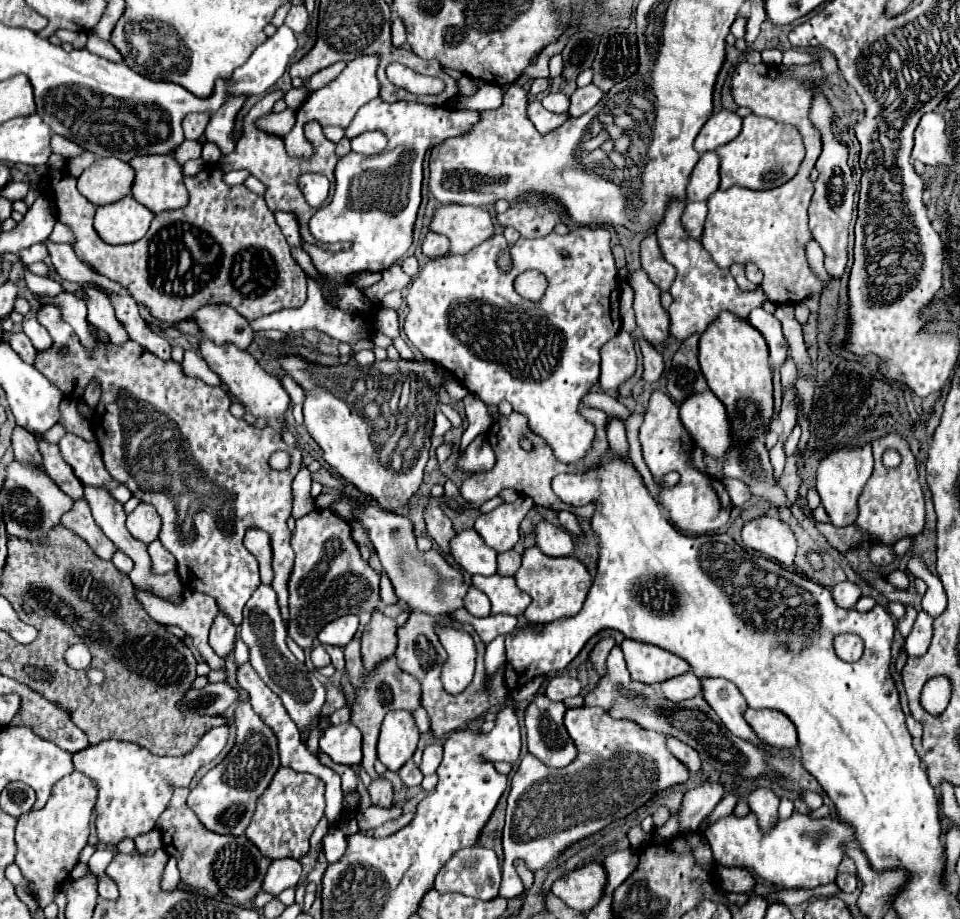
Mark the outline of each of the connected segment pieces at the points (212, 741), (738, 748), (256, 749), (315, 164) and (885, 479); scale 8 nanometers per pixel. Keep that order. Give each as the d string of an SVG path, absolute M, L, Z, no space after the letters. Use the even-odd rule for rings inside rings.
M227 726L207 730L195 748L183 756L155 756L149 750L133 742L105 740L95 746L87 746L73 754L73 766L97 784L95 802L95 830L97 838L105 846L117 846L125 838L137 838L155 828L155 820L161 816L171 800L175 786L189 786L195 772L209 764L227 744Z
M613 646L613 650L607 656L607 676L601 676L595 688L585 696L585 706L599 706L607 710L615 720L631 720L639 724L641 728L661 732L667 736L675 736L677 740L689 744L691 748L699 752L699 756L713 766L713 770L729 776L739 776L743 780L757 780L769 776L769 752L763 752L757 744L751 744L739 736L735 736L727 726L719 720L719 716L711 710L711 706L701 698L695 696L691 700L673 702L667 698L661 698L653 686L639 684L631 680L625 658L619 646Z
M241 694L239 704L233 712L233 724L237 728L235 746L231 752L211 768L191 790L187 798L187 806L197 814L199 822L217 834L241 836L253 816L255 800L263 794L271 778L279 768L279 750L275 732L261 720L261 716L253 710L251 702Z
M269 92L261 102L257 102L249 114L245 116L243 120L243 136L239 138L235 150L227 156L221 156L221 160L217 162L217 166L223 170L223 172L231 172L231 170L247 170L249 174L253 174L255 178L259 178L263 184L265 184L265 200L269 202L267 206L271 210L285 210L285 212L295 212L297 220L299 220L299 226L301 226L301 236L305 242L309 244L315 244L313 236L309 234L309 228L307 228L307 222L309 218L317 212L317 208L311 208L305 198L303 198L303 192L299 188L299 176L307 174L307 172L317 172L317 174L323 174L329 178L331 182L331 190L329 194L333 194L333 186L335 186L335 178L333 178L333 170L335 170L335 164L337 164L337 156L335 156L335 144L329 142L323 134L323 128L317 124L317 122L309 122L305 126L305 136L309 140L313 140L313 146L315 146L315 154L311 160L293 160L285 154L285 146L283 146L283 138L281 136L275 136L275 134L269 134L269 132L263 132L257 128L257 120L271 114L273 112L273 104L283 98L283 92Z
M889 432L881 438L877 438L873 442L873 456L875 456L873 476L869 478L869 482L865 484L865 488L859 496L859 504L857 504L859 514L855 518L855 526L871 538L871 544L867 546L871 562L877 568L885 568L895 560L893 546L897 540L901 540L905 536L917 536L923 532L923 528L925 528L925 498L923 498L921 484L919 484L917 460L903 436L899 436L897 432ZM887 448L897 448L903 458L901 464L893 470L889 470L881 464L881 456Z

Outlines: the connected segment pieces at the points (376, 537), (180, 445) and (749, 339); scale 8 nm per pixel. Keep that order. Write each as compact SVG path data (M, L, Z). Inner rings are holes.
M367 506L359 520L369 530L369 538L377 548L383 570L389 576L397 598L405 606L417 612L425 612L429 616L447 614L463 606L463 596L467 594L469 584L465 582L461 570L451 566L437 550L419 550L415 544L413 522L407 516L399 512L387 512L377 506Z
M43 306L37 312L37 320L51 334L53 346L43 352L37 352L33 366L41 374L45 374L51 384L55 384L63 392L65 398L81 398L87 384L99 380L101 400L95 406L91 428L101 446L103 462L111 476L117 482L125 484L133 492L133 496L137 496L143 504L151 504L153 508L157 508L163 520L159 540L177 558L177 574L181 576L185 590L203 592L211 596L223 610L223 614L235 626L239 626L241 610L259 584L257 560L243 546L243 536L249 528L261 528L271 537L275 574L272 587L279 596L279 606L287 622L287 578L291 574L295 558L287 518L291 514L293 502L291 482L295 478L295 472L299 472L301 464L299 448L289 448L269 428L257 430L245 420L233 418L229 414L231 398L221 386L217 400L217 386L209 386L199 378L189 378L183 373L181 364L171 359L157 358L153 352L141 348L133 340L125 340L123 344L111 344L97 338L97 346L89 350L79 342L73 328L61 320L61 314L55 306ZM59 346L67 346L71 350L67 358L57 356ZM277 450L285 450L291 456L291 464L285 470L275 470L269 466L269 458Z
M721 312L717 320L713 320L707 330L699 338L699 364L701 372L711 388L711 392L725 404L733 434L739 440L749 440L755 436L761 436L769 428L769 420L773 414L773 372L769 368L769 352L767 352L767 342L763 340L763 334L757 332L747 320L731 314L731 312Z

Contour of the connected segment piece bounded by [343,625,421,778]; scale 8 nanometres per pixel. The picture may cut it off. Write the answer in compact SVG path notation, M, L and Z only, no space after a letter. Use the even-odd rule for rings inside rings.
M360 625L355 638L343 648L345 652L345 660L347 660L347 674L349 674L349 682L355 688L355 702L351 706L351 722L355 726L361 728L363 732L363 768L371 778L377 778L377 772L373 770L373 762L377 760L377 736L379 736L379 726L385 718L385 714L389 710L395 708L403 708L413 712L415 708L419 708L419 682L409 676L407 672L403 672L397 664L395 664L395 656L391 656L391 660L383 660L383 664L379 664L379 672L375 672L375 676L371 676L371 680L363 680L363 656L361 656L361 636L364 626Z

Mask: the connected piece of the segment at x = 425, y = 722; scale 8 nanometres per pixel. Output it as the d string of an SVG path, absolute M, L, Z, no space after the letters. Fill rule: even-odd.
M419 708L412 713L415 723L421 734L430 732L430 720L424 708Z

